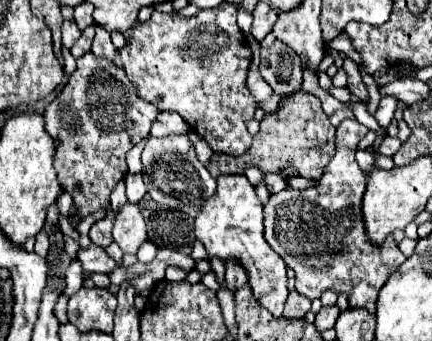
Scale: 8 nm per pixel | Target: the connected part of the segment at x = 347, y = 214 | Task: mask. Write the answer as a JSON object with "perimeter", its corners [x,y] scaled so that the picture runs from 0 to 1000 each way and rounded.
{"perimeter":[[[799,346],[780,375],[775,457],[752,487],[734,540],[706,557],[664,551],[627,569],[613,598],[613,704],[683,792],[683,845],[692,862],[729,880],[748,856],[771,850],[780,868],[803,868],[808,903],[845,903],[868,921],[877,850],[938,768],[938,751],[910,692],[896,692],[887,716],[868,716],[845,674],[836,592],[850,522],[822,475],[822,440],[850,387],[850,370]]]}

